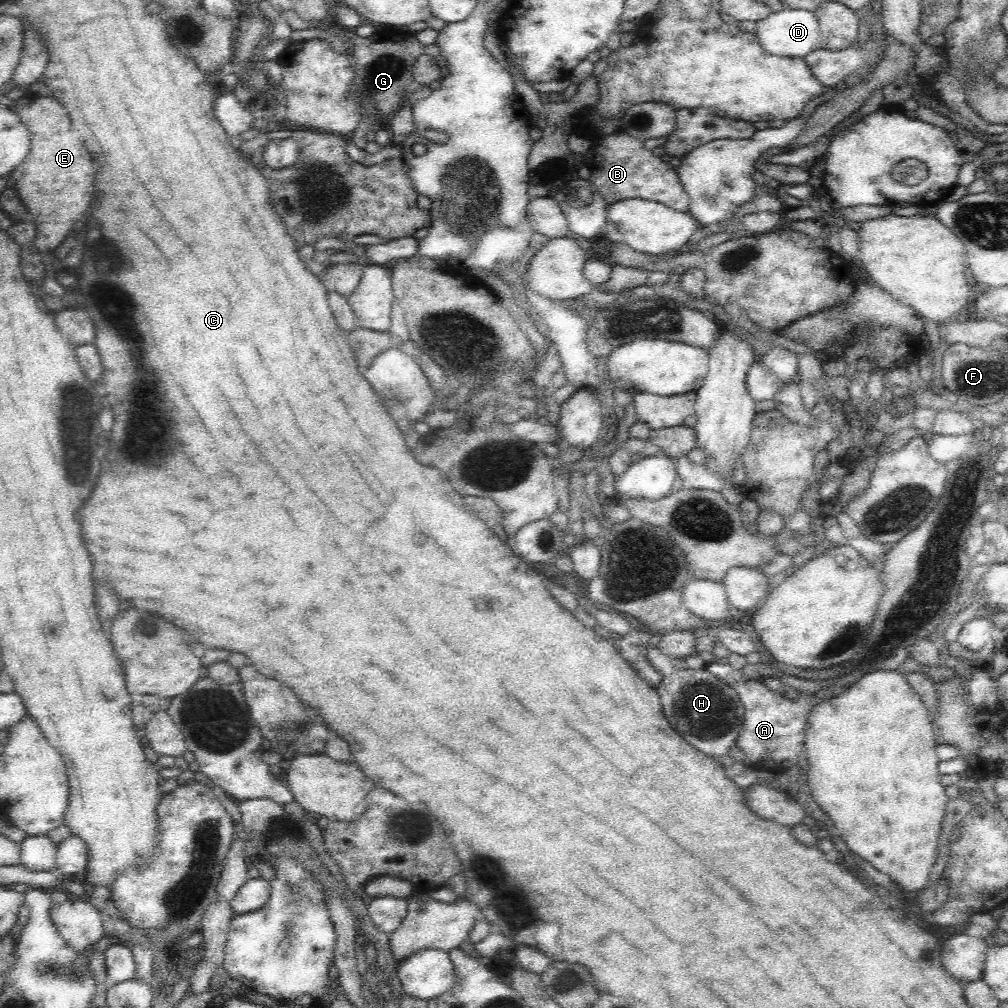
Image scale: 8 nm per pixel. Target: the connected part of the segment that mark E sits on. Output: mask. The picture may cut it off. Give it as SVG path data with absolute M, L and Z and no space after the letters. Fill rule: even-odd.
M34 96L28 106L20 106L20 120L28 126L32 148L22 166L12 170L12 178L16 182L16 190L26 204L26 208L34 214L38 232L46 240L34 240L40 254L51 258L56 248L70 234L72 226L82 218L88 210L94 194L94 166L92 156L86 152L82 140L70 132L70 118L64 106L52 96Z

